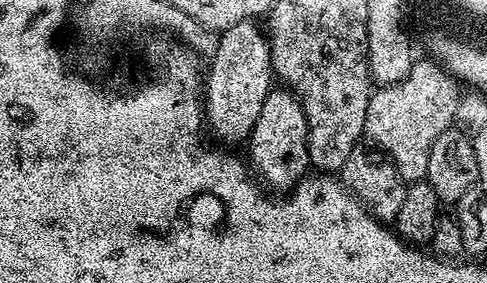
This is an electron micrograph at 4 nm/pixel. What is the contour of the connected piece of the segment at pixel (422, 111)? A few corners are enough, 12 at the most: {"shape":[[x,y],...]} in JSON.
{"shape":[[435,61],[377,88],[363,136],[405,183],[430,147],[462,95]]}

